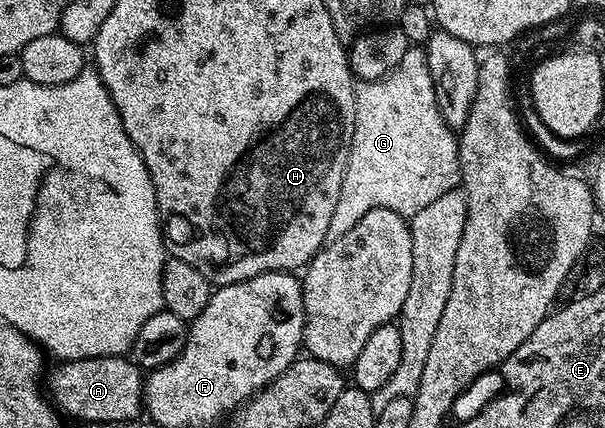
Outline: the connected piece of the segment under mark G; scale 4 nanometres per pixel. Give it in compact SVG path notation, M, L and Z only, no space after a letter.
M420 70L420 72L404 71L388 72L380 80L366 80L356 84L354 134L350 142L348 161L346 162L346 170L342 178L342 188L338 190L338 204L334 206L334 215L330 218L329 237L335 238L346 234L372 208L389 208L402 217L411 218L418 214L420 210L429 206L430 202L437 201L442 191L442 185L440 185L440 128L442 129L442 121L438 110L438 102L434 98L434 82L426 70Z

